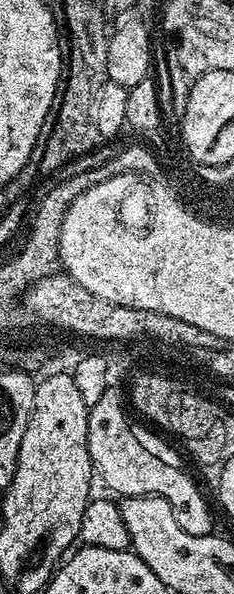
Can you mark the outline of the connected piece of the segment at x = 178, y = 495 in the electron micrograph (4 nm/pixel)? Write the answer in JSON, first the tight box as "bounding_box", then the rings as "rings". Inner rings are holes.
{"bounding_box":[87,384,214,536],"rings":[[[111,384],[99,404],[89,407],[87,448],[96,477],[100,481],[102,478],[106,488],[114,490],[109,492],[117,496],[134,498],[154,494],[167,500],[175,512],[175,520],[179,520],[179,528],[191,532],[191,536],[214,533],[213,514],[192,476],[181,467],[180,456],[164,442],[166,439],[160,433],[140,421],[132,422],[121,407],[121,398],[123,402],[122,391],[120,394],[117,386]]]}

